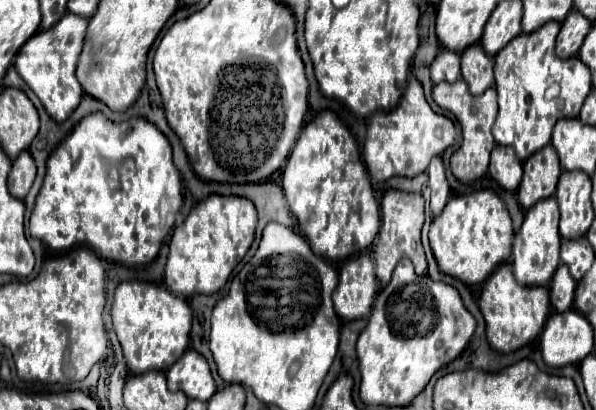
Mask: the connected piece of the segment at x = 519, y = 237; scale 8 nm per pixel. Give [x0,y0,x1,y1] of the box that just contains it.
[512,196,562,284]

